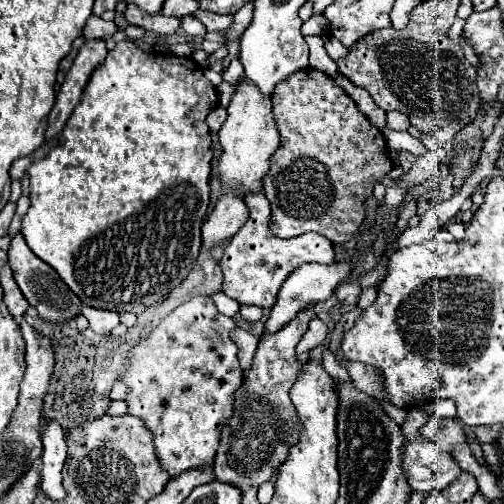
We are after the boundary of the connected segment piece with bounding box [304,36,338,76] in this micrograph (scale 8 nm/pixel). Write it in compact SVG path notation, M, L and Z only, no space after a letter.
M304 36L304 38L306 38L306 44L310 46L310 66L326 72L328 76L334 76L338 68L336 68L336 62L326 54L322 38L320 36Z

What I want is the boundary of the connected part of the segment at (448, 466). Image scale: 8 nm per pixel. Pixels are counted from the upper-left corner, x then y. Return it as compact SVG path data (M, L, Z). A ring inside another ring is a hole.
M410 408L408 410L408 418L402 424L402 434L406 438L404 444L404 458L402 458L402 472L408 480L408 486L414 492L432 492L436 488L446 488L449 486L462 472L462 468L456 464L456 460L446 454L442 448L438 448L434 442L426 442L426 438L422 438L418 434L418 430L428 422L428 414L422 408Z

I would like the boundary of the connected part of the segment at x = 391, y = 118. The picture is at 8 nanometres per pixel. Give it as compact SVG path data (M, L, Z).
M386 112L386 128L395 131L406 131L410 126L408 116L402 112Z

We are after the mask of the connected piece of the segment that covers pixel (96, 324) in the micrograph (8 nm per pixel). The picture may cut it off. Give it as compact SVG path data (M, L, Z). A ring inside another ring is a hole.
M82 306L82 314L86 316L86 320L90 322L90 328L100 334L100 336L108 336L112 328L116 328L120 324L118 312L110 312L110 310L98 310L98 308L90 308L90 306Z

